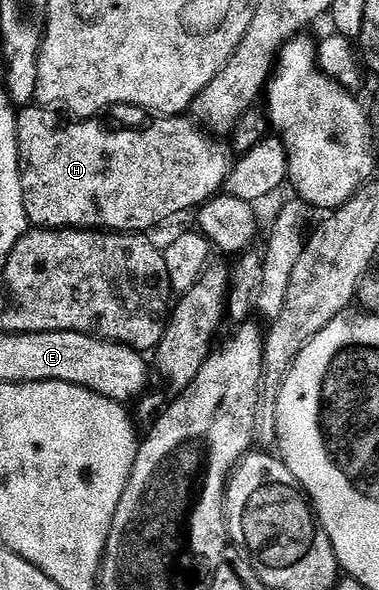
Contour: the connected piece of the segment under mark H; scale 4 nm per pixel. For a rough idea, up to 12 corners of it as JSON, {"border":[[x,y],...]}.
{"border":[[17,111],[37,229],[149,233],[212,199],[230,144]]}

